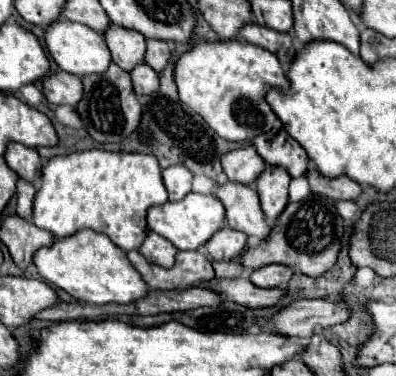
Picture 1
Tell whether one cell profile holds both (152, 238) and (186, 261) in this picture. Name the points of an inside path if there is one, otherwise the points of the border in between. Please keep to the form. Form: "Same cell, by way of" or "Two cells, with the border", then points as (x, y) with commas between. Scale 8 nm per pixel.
Two cells, with the border (140, 251), (140, 254), (150, 264), (157, 264), (164, 268), (171, 268), (175, 264), (176, 254), (179, 251)

